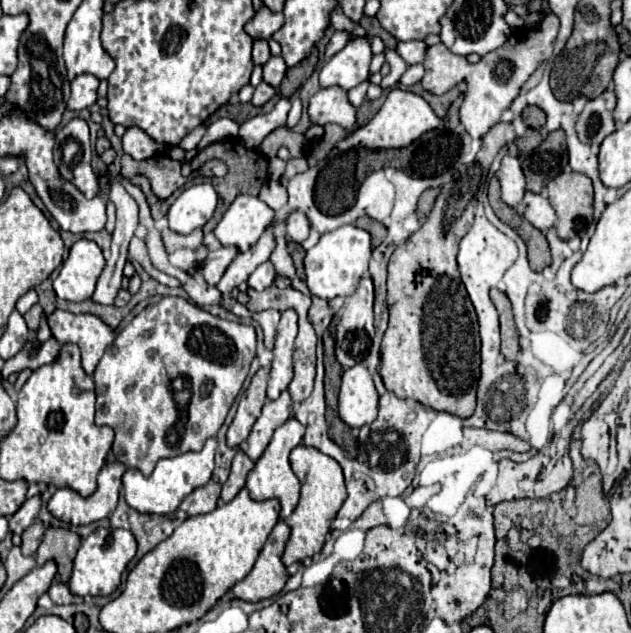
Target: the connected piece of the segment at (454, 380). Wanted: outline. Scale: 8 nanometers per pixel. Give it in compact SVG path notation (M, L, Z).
M496 124L490 132L482 138L482 148L474 160L474 174L472 166L468 164L466 172L442 188L438 194L432 212L424 226L414 232L404 246L398 246L388 264L388 310L390 310L390 324L382 340L382 366L380 376L384 386L394 392L398 398L416 400L428 408L442 410L448 414L456 414L460 418L468 418L474 414L476 408L476 384L480 378L480 336L478 336L478 318L474 314L474 306L468 300L468 292L460 280L456 252L460 238L470 230L476 206L476 192L480 182L486 178L492 160L500 152L500 148L516 138L512 124Z

